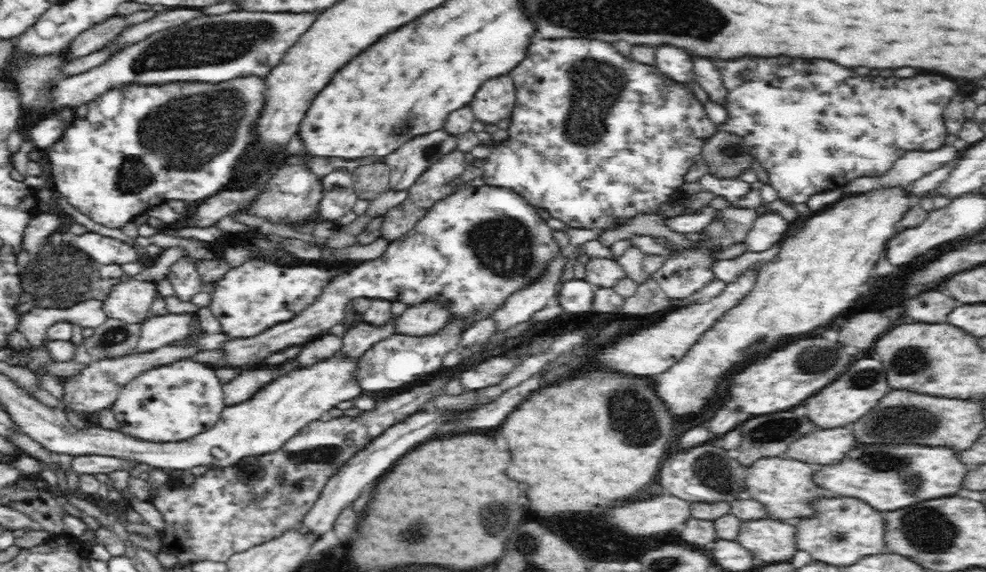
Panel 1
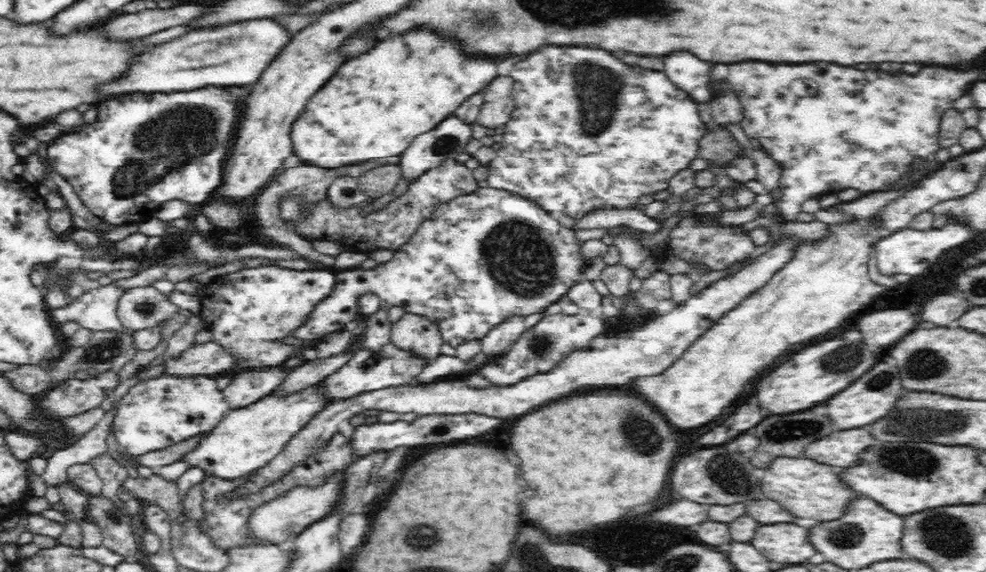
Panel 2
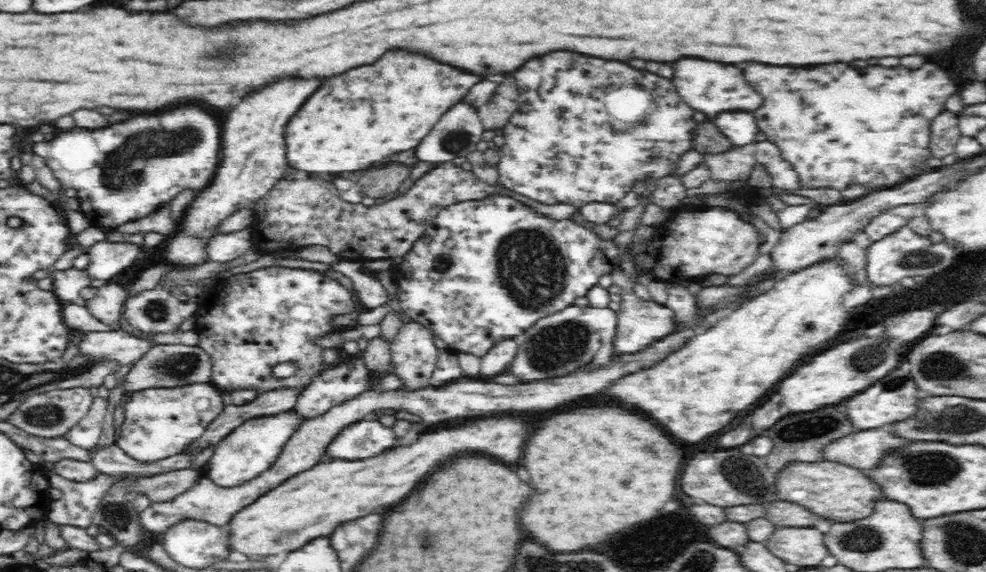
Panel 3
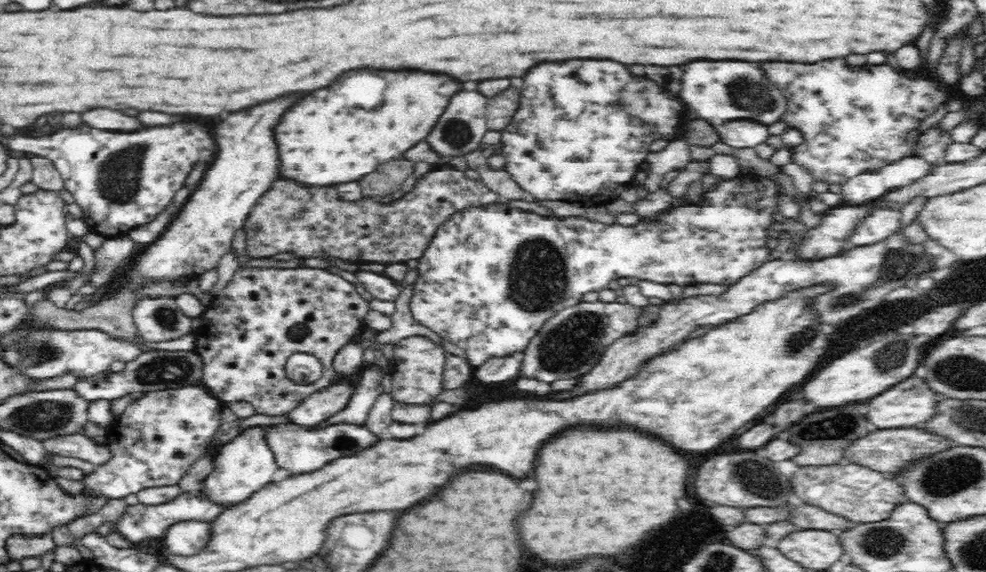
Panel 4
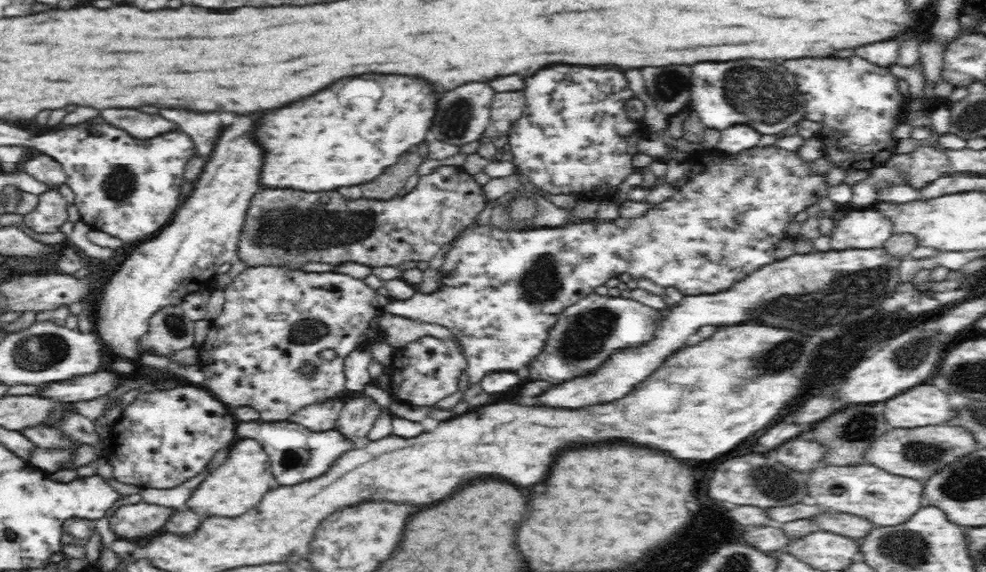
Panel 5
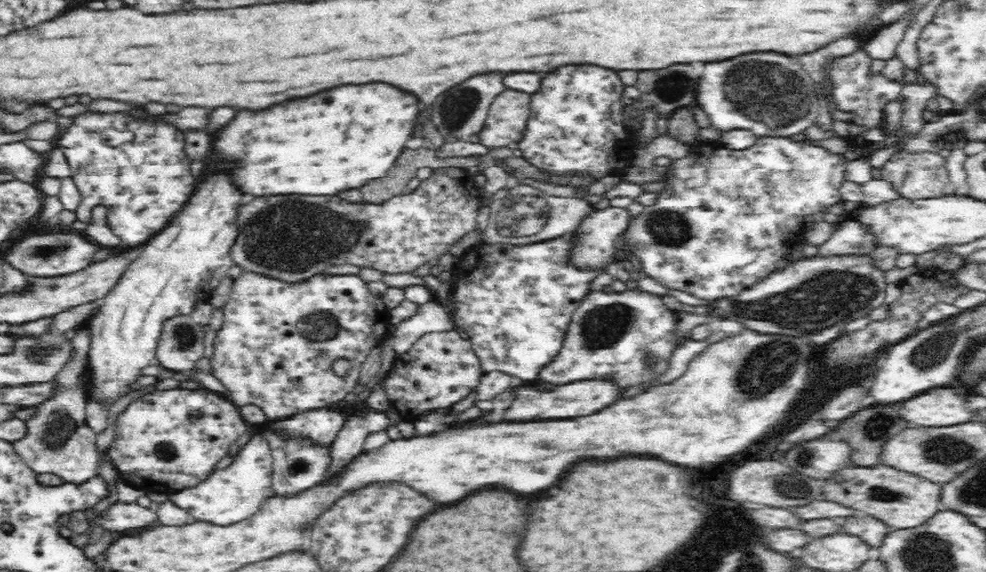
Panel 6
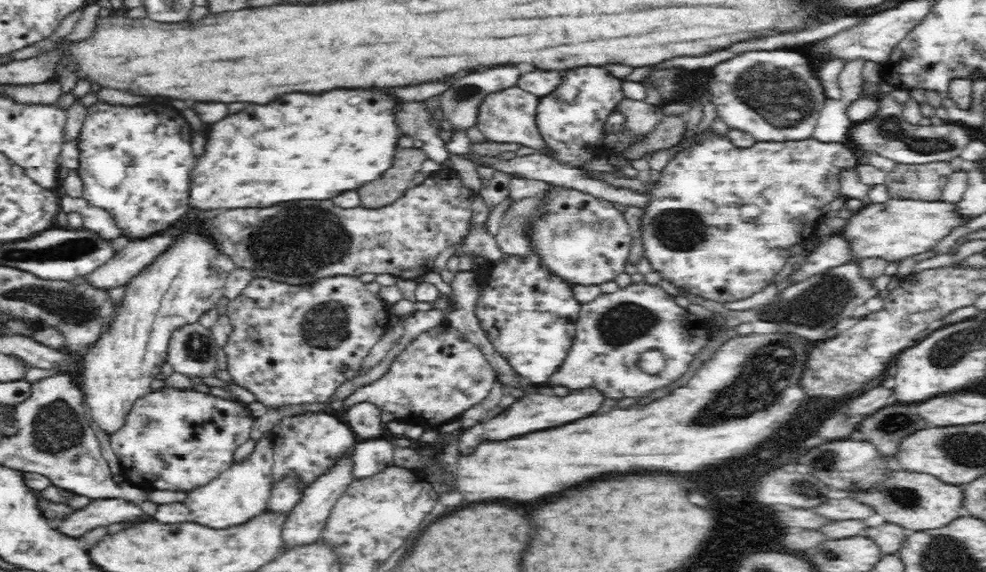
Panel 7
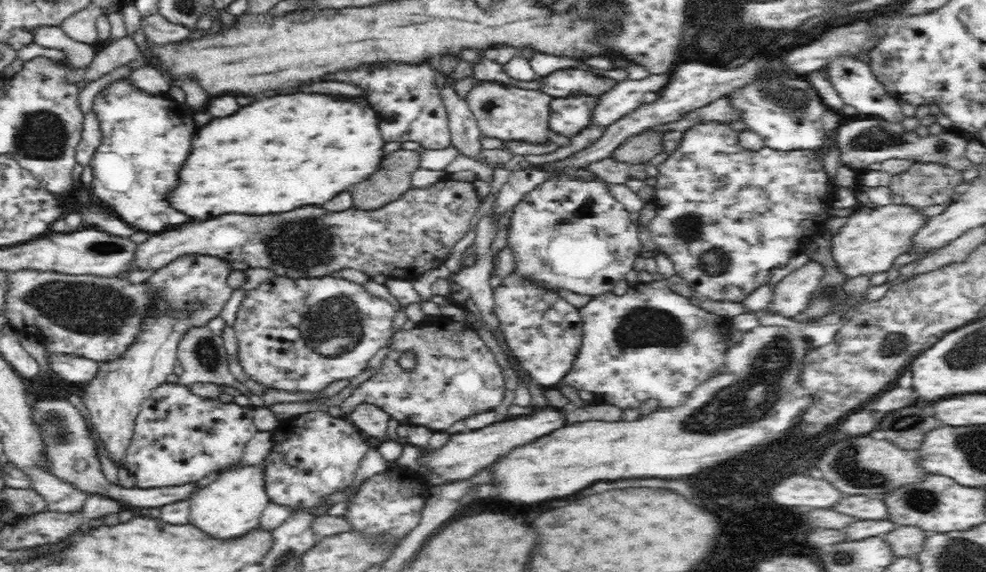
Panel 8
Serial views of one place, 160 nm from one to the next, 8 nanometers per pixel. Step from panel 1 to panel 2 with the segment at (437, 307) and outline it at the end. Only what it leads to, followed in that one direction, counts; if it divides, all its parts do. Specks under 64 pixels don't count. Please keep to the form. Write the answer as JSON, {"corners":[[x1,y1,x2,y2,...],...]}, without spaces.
{"corners":[[406,313,391,326,391,344,401,352,421,358,425,366,441,355,440,346,443,343,438,327,428,323,424,317]]}

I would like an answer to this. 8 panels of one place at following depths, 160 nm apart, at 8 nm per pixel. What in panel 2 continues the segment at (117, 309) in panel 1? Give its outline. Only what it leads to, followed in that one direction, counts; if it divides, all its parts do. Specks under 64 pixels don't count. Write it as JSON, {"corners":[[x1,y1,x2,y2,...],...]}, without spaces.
{"corners":[[150,286,138,287,126,290,122,295,117,314,126,329,147,330,180,314,180,306]]}

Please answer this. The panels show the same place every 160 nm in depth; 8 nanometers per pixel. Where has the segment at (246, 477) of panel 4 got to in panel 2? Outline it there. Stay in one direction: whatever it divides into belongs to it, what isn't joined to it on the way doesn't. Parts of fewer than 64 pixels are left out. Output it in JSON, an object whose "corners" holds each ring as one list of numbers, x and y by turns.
{"corners":[[317,384,290,397,265,398,246,408,230,410,218,422,208,436,202,440,198,448,190,450,184,456,184,461,204,470,206,476,221,478,221,480,239,482,252,475,259,468,266,466,284,445,304,428,307,422,322,410,328,402,318,395]]}

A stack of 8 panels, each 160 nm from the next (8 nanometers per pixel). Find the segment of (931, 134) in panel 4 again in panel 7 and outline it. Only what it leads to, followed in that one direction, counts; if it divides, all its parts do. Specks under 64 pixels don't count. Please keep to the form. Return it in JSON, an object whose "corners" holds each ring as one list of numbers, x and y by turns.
{"corners":[[949,162,928,164,897,164,887,173,886,185,894,199,916,199,924,202,940,201,950,178,955,171]]}

